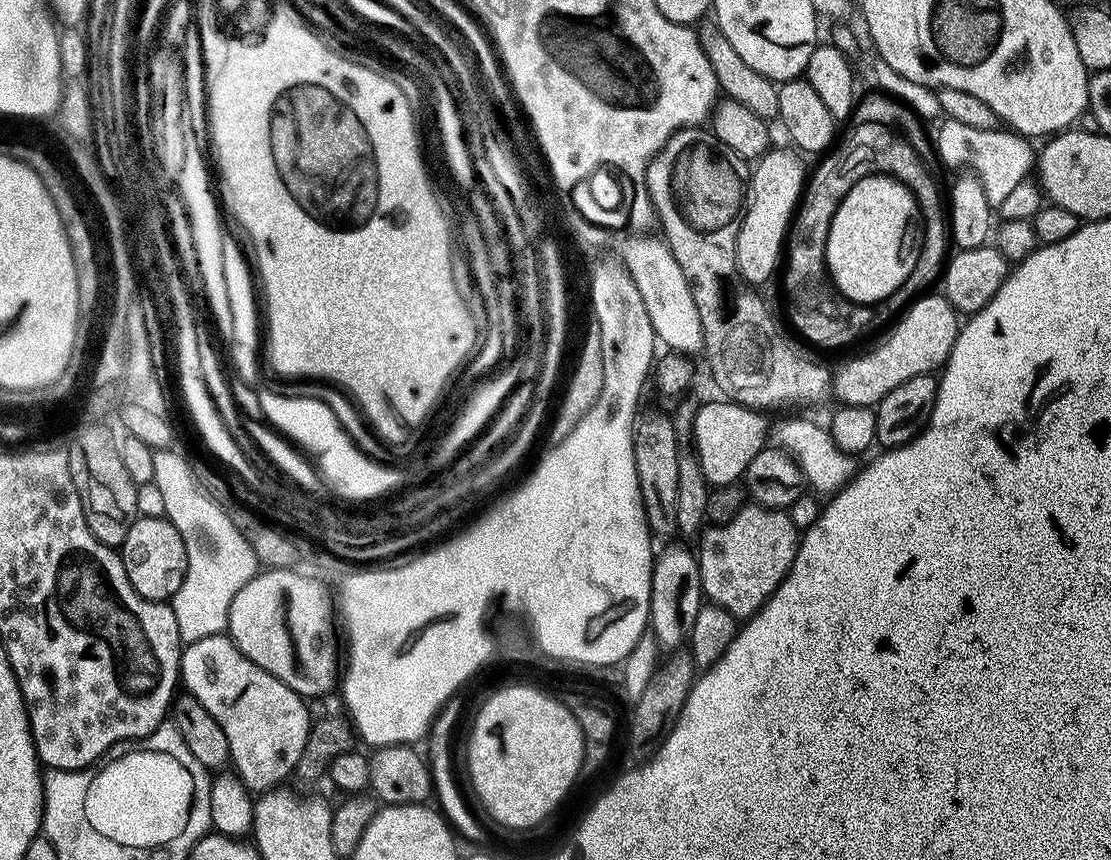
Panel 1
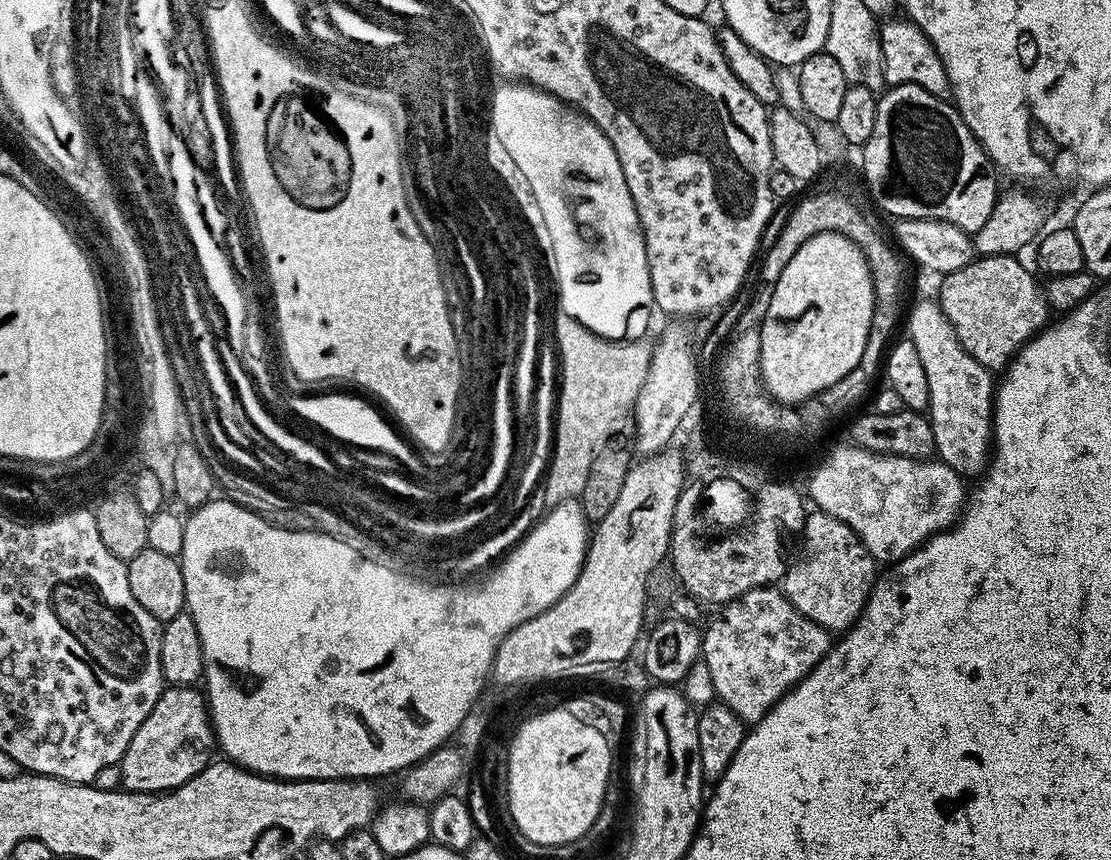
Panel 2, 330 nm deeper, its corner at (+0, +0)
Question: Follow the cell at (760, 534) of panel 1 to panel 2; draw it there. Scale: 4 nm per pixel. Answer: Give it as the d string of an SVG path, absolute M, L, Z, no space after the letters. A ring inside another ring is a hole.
M776 586L750 590L717 612L720 613L702 632L702 659L714 682L715 699L734 710L734 714L738 714L738 718L748 726L756 724L799 680L814 670L834 643L825 628L803 616Z

